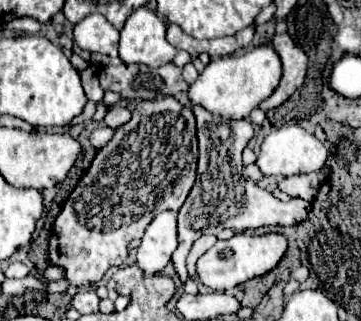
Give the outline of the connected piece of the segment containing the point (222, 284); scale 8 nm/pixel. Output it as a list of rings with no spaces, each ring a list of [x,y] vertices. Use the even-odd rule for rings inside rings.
[[[237,233],[227,241],[217,241],[205,255],[199,257],[197,277],[201,279],[205,287],[213,291],[233,289],[235,285],[241,285],[253,277],[265,275],[267,271],[275,269],[285,249],[287,249],[287,239],[281,233],[267,233],[267,235],[257,235],[257,237],[247,237],[243,233]]]

